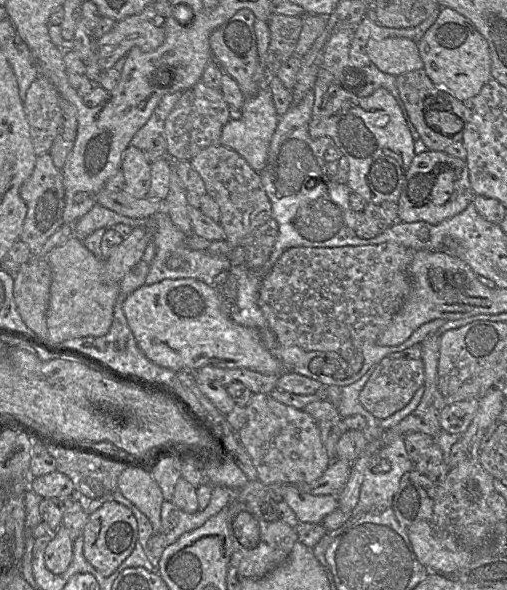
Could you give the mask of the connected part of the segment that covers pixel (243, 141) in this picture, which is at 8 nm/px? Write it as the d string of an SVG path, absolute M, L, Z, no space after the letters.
M266 71L259 92L247 98L240 110L231 110L231 119L223 127L220 138L221 145L237 152L258 173L266 166L269 146L280 120L269 89L269 79Z

